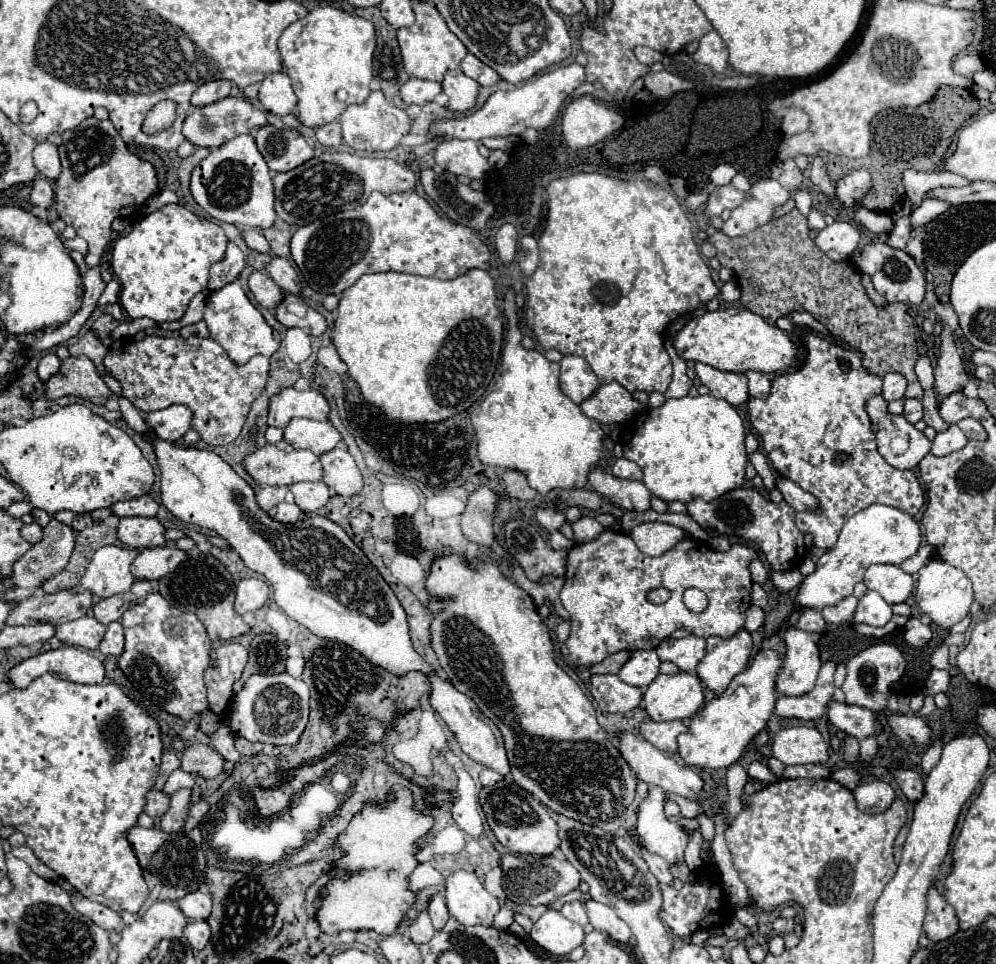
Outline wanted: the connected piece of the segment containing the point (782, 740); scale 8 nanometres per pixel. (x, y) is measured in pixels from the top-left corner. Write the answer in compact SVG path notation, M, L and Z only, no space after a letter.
M784 728L772 738L772 758L784 766L824 764L828 760L828 748L816 728Z

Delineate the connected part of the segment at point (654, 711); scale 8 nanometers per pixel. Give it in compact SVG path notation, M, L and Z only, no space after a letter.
M678 672L678 674L658 674L654 678L652 684L648 684L648 688L644 690L644 704L646 704L646 712L654 722L660 720L684 720L690 718L698 712L698 708L704 702L704 688L702 688L702 680L696 674L690 672Z

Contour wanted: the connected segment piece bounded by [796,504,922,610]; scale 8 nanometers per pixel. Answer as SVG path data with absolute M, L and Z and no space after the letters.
M870 504L868 508L860 510L858 514L850 516L846 520L836 546L832 550L828 550L826 554L822 554L816 564L816 572L804 578L804 582L800 584L798 596L796 596L798 606L820 610L824 606L836 604L838 600L852 594L854 584L862 580L868 566L900 564L918 552L920 542L922 542L920 526L910 514L906 514L894 506Z

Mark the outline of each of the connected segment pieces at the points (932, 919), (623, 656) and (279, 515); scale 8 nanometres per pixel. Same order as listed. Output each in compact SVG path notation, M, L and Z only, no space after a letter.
M932 884L928 890L928 910L924 918L924 930L930 940L940 942L948 936L954 936L958 932L958 918L954 908L944 900L942 894L938 894L936 886Z
M622 650L622 652L616 652L612 656L608 656L606 660L594 664L590 670L592 674L618 674L618 670L624 666L624 662L630 658L630 652Z
M280 502L278 506L274 506L274 508L268 510L268 516L274 518L274 520L278 520L278 522L284 522L284 524L294 524L302 516L302 510L296 504Z

